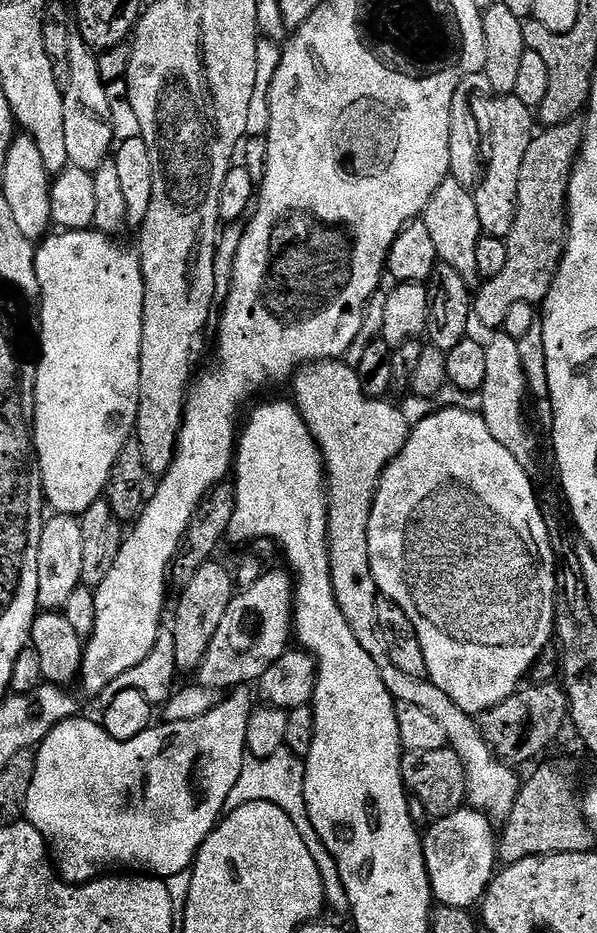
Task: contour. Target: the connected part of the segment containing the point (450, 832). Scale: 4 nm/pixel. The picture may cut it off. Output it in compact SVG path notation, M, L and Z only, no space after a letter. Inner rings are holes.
M465 806L450 815L439 817L425 831L422 839L428 876L433 899L441 907L471 909L483 899L498 862L498 838L491 822L487 813Z

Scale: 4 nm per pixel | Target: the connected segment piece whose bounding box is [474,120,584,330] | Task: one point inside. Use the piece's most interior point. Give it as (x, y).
(536, 242)

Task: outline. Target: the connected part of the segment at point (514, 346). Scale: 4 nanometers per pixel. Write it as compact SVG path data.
M503 330L497 331L492 341L486 344L486 382L479 394L482 396L482 415L486 426L502 446L506 446L519 464L531 465L536 456L536 444L532 441L532 432L528 429L528 420L524 417L524 399L528 396L528 376L524 373L524 356L520 353L521 341L510 337Z

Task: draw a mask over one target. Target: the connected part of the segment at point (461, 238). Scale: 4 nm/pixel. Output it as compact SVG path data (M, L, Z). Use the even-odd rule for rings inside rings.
M447 179L434 190L430 202L426 206L422 217L424 225L430 230L434 241L434 250L438 250L440 260L450 264L462 274L462 278L472 282L477 279L480 267L478 266L478 242L482 229L478 222L478 206L473 189L469 185L454 179Z

